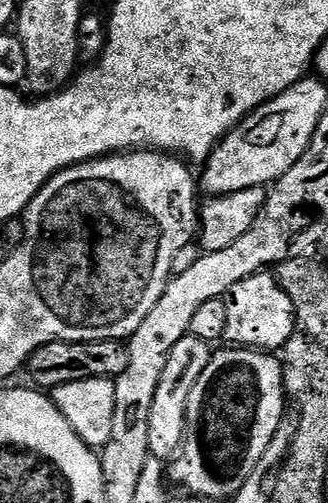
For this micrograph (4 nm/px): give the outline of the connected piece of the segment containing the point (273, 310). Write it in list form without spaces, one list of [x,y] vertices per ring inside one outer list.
[[[276,274],[252,275],[229,290],[224,342],[237,349],[277,353],[291,337],[296,320],[291,297],[287,297],[285,290],[279,285]]]

